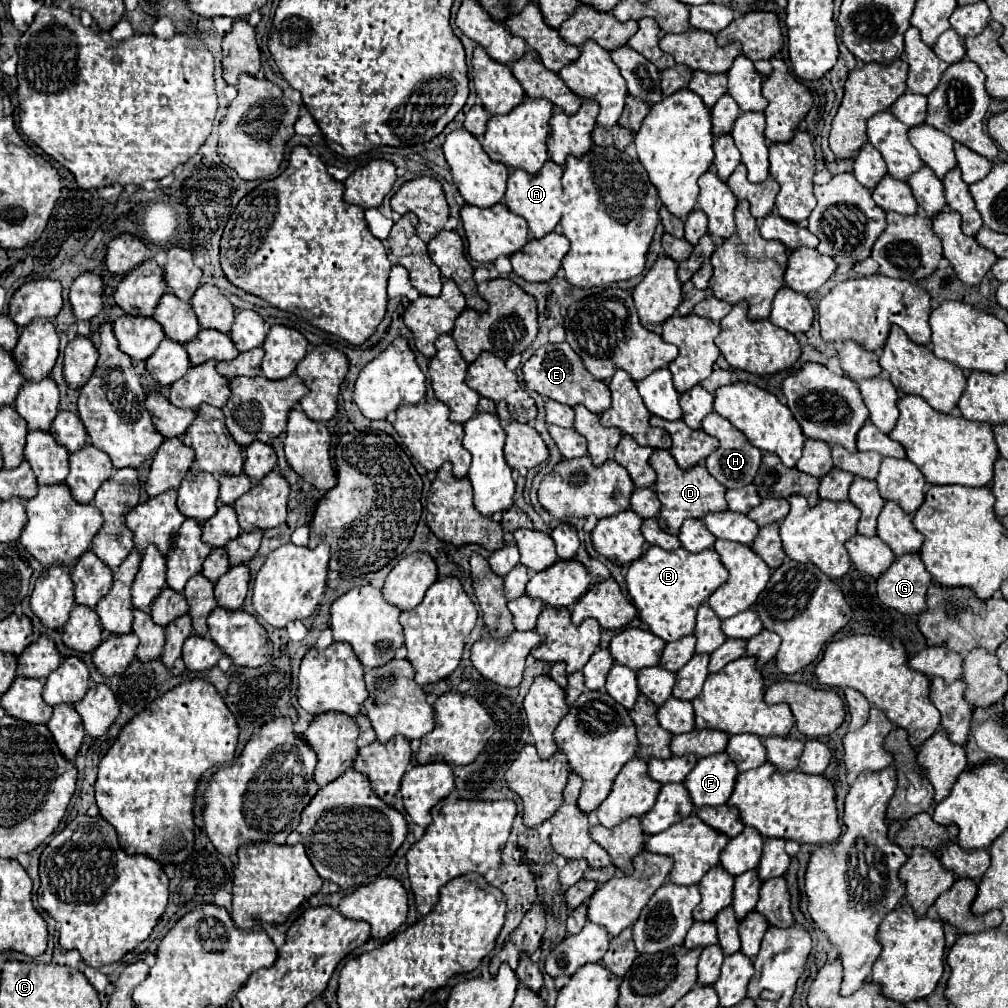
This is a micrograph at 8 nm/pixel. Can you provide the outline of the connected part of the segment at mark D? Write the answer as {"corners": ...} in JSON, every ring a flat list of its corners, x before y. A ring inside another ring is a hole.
{"corners":[[662,448,654,450,654,454,650,456,650,466,656,470,656,476,658,476,656,494,662,502,658,518,660,518,662,526,666,528,666,532,678,534,680,526,686,518,702,518,708,512,722,512,728,508,726,498,724,498,726,488,714,476,710,476,704,466,696,464,690,470,682,470,676,464,676,460,670,456,670,452,662,450]]}

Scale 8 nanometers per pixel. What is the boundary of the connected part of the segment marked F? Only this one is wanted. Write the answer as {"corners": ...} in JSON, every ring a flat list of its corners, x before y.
{"corners":[[726,752,704,756,696,762,684,784,696,808,724,804,734,788,738,776,736,764]]}

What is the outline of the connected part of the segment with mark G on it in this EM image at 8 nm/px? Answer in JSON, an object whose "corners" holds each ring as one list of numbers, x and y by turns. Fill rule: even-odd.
{"corners":[[918,552,894,558,892,568,878,578,878,598,908,616,916,616,926,608,926,588,932,582]]}

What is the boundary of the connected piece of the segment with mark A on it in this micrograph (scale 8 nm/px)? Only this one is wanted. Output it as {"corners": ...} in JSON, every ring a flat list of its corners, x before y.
{"corners":[[546,160,538,174,528,174,528,172,522,172,520,168,516,168,508,176,508,188,506,188,506,194,504,194,504,204,528,222,528,232,530,232,532,238,546,236,560,222,560,212,562,212,560,178,562,178,562,166,554,164,552,160]]}

